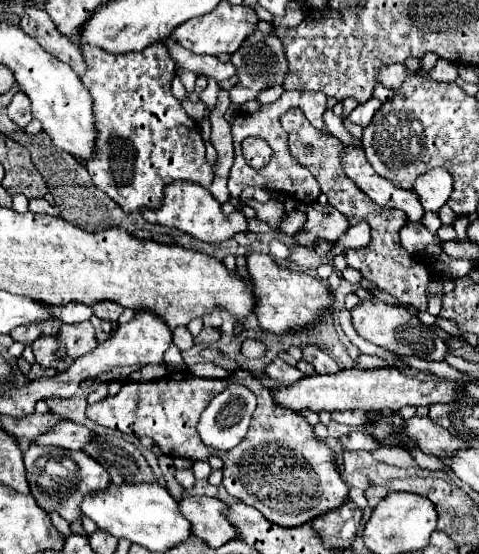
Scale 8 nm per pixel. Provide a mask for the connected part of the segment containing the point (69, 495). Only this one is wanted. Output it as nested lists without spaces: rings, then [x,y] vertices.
[[[30,444],[30,448],[24,452],[24,464],[30,494],[34,496],[38,506],[48,514],[58,512],[68,524],[82,520],[84,514],[80,510],[80,502],[86,494],[104,490],[110,484],[108,472],[86,452],[74,452],[60,446]]]

